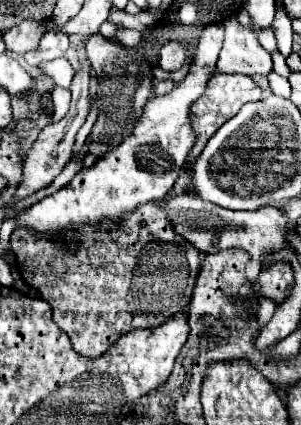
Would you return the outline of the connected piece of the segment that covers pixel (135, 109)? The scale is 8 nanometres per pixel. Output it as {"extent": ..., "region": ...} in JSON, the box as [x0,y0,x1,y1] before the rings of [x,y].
{"extent":[86,34,152,158],"region":[[[94,34],[86,42],[86,52],[98,80],[98,120],[92,128],[94,142],[90,146],[90,152],[100,158],[106,150],[110,150],[110,146],[116,146],[122,136],[126,138],[128,130],[134,128],[134,122],[142,116],[144,104],[148,102],[148,98],[152,98],[152,78],[148,62],[136,48],[124,48],[116,42],[106,40],[102,34]]]}

